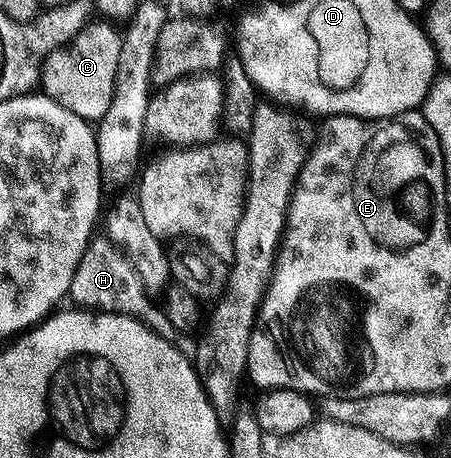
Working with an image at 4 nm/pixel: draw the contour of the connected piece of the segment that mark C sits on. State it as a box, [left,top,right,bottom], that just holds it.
[39,24,121,123]

